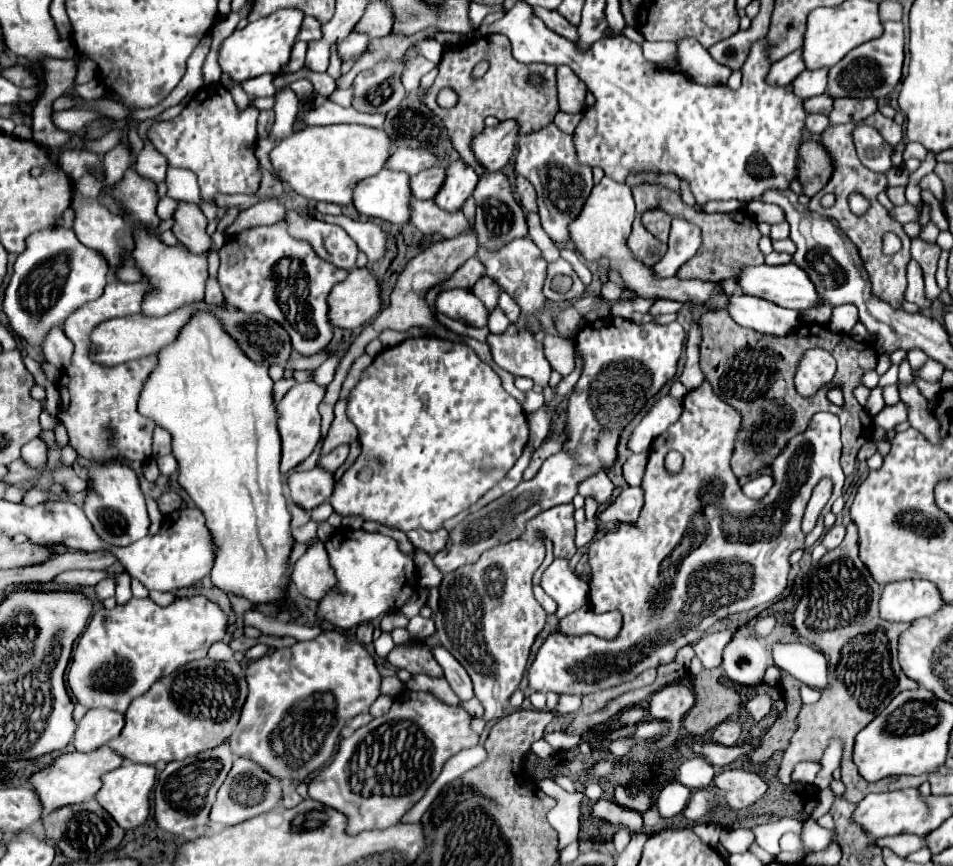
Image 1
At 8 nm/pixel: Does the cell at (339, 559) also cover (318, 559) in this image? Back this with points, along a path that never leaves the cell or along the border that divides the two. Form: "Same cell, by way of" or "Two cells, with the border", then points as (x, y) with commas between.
Two cells, with the border (315, 604), (319, 603), (336, 585), (336, 577), (334, 576), (333, 568), (330, 566), (328, 551), (323, 541)

